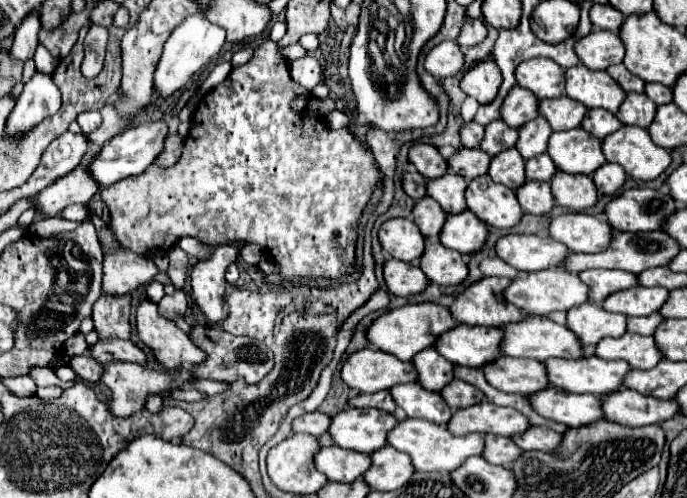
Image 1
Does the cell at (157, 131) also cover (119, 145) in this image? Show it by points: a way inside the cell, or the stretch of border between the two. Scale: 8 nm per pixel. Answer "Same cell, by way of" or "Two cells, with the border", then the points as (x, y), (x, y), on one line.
Same cell, by way of (138, 144)

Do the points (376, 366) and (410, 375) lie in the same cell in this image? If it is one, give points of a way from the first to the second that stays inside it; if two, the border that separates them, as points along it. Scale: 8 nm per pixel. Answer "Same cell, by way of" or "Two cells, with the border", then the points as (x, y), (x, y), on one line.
Same cell, by way of (397, 372)

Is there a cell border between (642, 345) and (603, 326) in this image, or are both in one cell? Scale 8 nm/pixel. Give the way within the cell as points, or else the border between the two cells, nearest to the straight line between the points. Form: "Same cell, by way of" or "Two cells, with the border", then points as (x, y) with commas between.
Two cells, with the border (595, 355), (596, 344), (598, 344), (598, 342), (602, 338), (619, 338), (620, 336), (623, 336), (627, 331)

